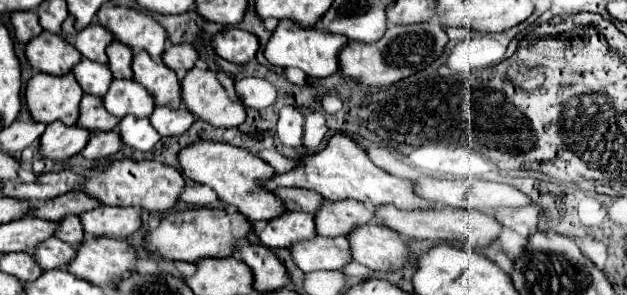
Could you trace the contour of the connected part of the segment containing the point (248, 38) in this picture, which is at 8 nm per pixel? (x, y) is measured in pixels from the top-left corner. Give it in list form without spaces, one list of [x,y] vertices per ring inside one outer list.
[[[226,27],[214,33],[210,41],[218,57],[238,65],[252,61],[258,51],[258,39],[252,33],[236,29],[236,27]]]

